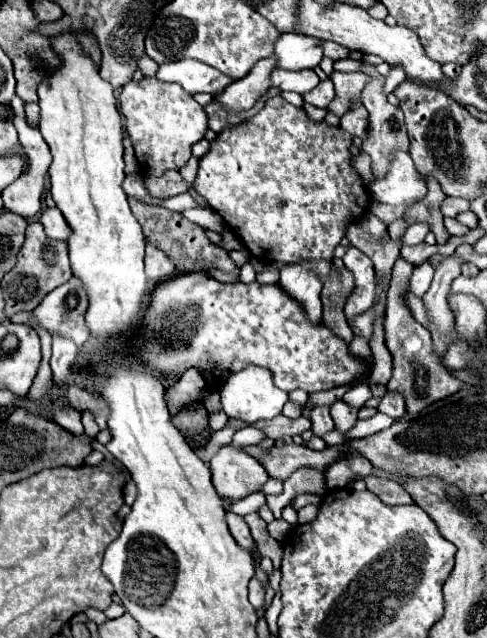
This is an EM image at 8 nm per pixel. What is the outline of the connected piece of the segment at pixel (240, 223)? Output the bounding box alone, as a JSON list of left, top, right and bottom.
[194,96,370,264]

